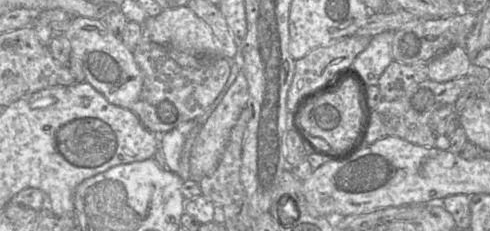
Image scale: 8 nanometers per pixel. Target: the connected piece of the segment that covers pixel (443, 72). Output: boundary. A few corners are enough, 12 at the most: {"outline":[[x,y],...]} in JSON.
{"outline":[[455,46],[428,62],[428,79],[469,74],[472,61]]}

